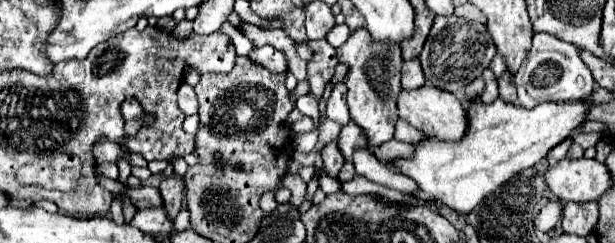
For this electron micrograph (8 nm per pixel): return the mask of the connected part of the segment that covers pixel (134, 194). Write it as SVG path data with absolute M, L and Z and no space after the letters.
M138 186L128 188L128 196L136 204L136 208L150 208L150 206L162 206L162 194L156 186Z

